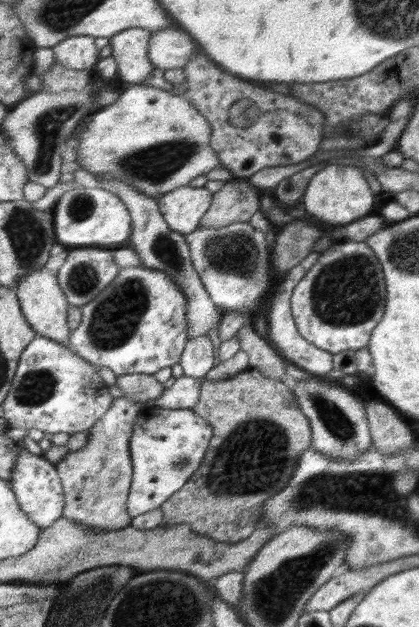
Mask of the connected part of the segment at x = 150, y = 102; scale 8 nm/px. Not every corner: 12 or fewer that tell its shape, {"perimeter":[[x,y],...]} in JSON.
{"perimeter":[[131,84],[79,167],[151,198],[221,166],[180,92]]}

